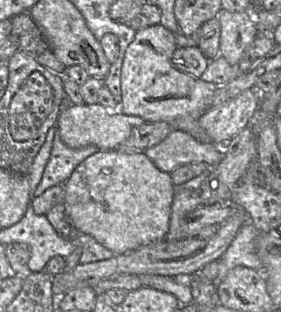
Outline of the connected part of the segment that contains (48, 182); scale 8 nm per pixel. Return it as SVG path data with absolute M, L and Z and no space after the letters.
M57 130L50 158L43 171L42 179L34 191L34 197L42 195L55 185L64 184L81 162L98 151L99 148L95 145L77 149L68 147L61 140Z

